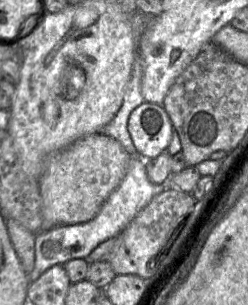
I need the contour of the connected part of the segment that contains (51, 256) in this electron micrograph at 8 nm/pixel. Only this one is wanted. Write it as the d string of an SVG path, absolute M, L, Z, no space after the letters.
M142 156L131 158L125 177L92 220L74 225L60 225L35 234L35 264L28 274L30 281L36 280L56 264L64 265L69 260L86 259L99 244L118 236L154 196L169 186L168 183L154 184L149 180L145 165L147 160L149 158Z

